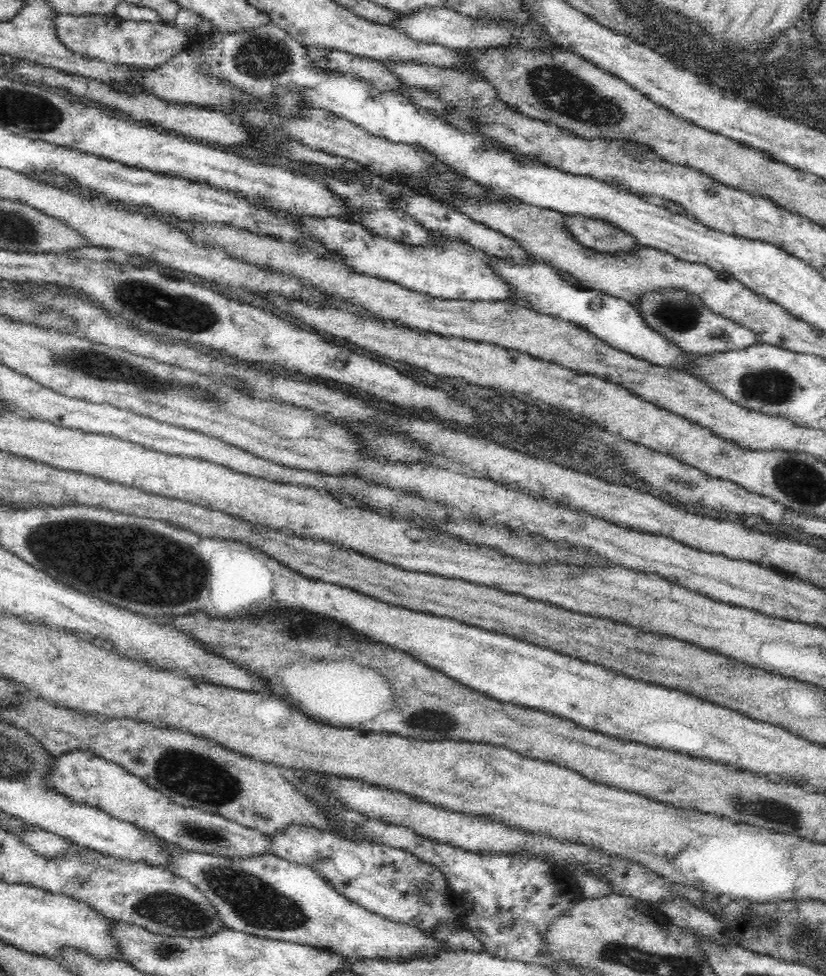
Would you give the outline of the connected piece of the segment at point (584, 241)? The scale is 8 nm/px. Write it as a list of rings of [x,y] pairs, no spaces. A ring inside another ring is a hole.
[[[567,216],[566,227],[580,244],[602,253],[623,253],[637,243],[629,234],[604,221],[584,217]]]

